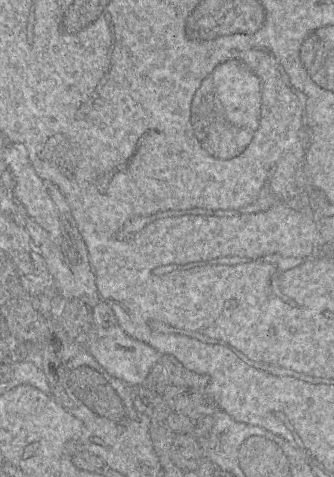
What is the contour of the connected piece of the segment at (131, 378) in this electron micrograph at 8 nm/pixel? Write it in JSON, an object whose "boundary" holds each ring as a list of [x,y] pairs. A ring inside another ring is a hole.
{"boundary":[[[118,324],[110,328],[94,327],[86,345],[87,351],[111,376],[131,386],[145,385],[153,366],[160,362],[160,354],[148,344],[129,336]]]}

